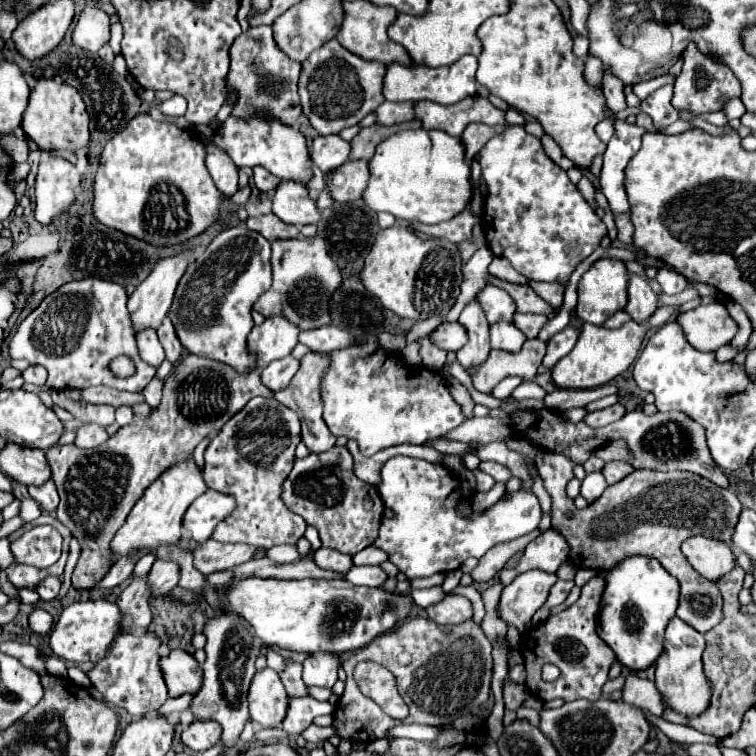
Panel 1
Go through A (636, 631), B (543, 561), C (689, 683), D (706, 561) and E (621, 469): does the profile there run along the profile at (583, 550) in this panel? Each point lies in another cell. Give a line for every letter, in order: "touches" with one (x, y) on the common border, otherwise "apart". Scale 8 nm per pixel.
A: touches (661, 565)
B: touches (564, 539)
C: touches (690, 625)
D: touches (690, 563)
E: touches (621, 479)

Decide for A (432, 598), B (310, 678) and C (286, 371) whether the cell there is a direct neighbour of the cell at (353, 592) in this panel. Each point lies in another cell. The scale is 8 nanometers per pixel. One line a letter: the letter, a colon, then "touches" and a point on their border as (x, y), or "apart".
A: touches (413, 600)
B: touches (325, 650)
C: apart

